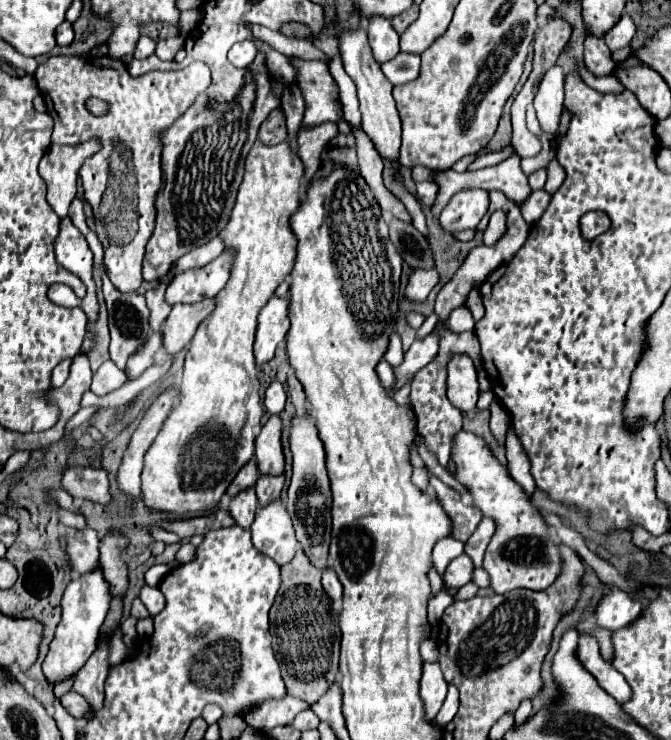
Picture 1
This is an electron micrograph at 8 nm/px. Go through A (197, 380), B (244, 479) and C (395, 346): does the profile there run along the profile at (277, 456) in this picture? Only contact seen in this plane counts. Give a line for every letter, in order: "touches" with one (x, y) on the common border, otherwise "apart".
A: touches (254, 442)
B: touches (257, 466)
C: apart

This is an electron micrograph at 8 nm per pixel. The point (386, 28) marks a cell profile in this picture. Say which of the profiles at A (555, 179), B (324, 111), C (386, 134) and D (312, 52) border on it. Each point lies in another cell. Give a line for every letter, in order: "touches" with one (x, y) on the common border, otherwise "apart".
A: apart
B: apart
C: touches (371, 46)
D: apart

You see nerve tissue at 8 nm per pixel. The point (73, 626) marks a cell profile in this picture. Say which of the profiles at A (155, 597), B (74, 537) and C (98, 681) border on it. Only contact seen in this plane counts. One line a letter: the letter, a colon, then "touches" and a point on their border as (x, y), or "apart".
A: apart
B: touches (89, 572)
C: touches (89, 657)

